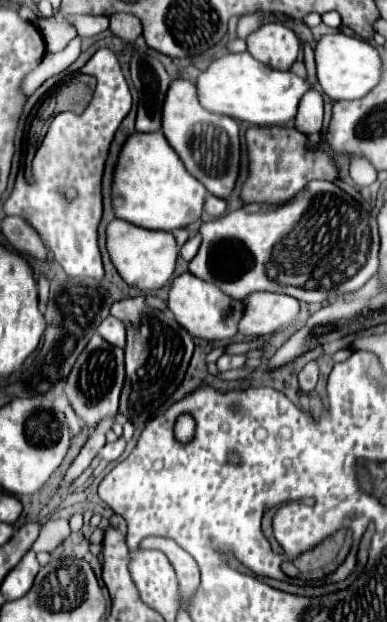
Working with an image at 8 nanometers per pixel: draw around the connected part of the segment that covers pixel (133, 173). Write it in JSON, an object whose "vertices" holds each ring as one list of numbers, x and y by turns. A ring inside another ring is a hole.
{"vertices":[[133,133,119,155,113,179,113,209,119,219,137,227,173,231,201,219,207,189,187,173,163,133]]}

